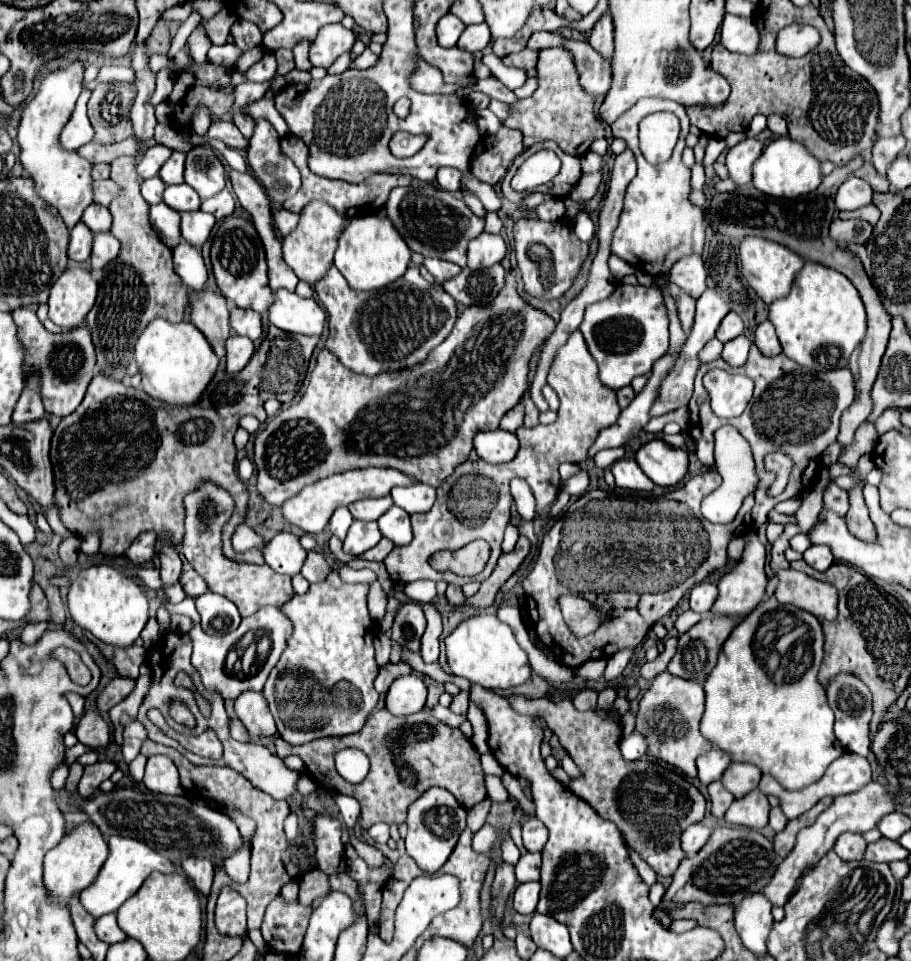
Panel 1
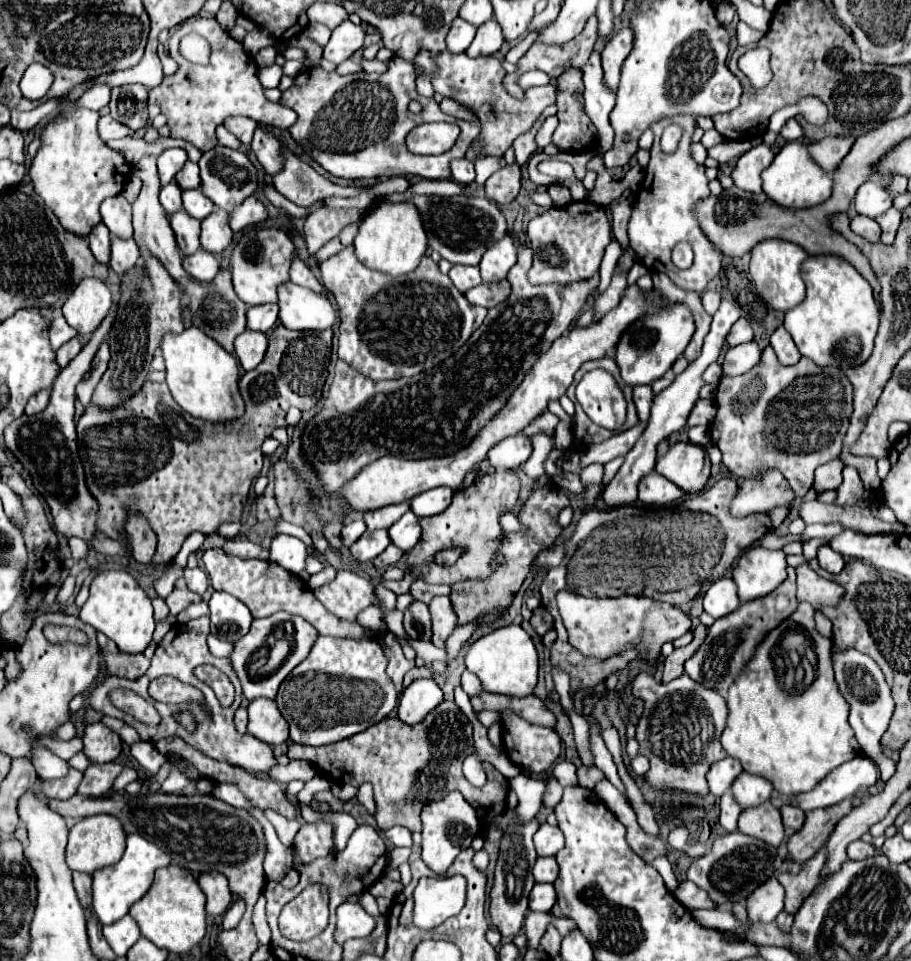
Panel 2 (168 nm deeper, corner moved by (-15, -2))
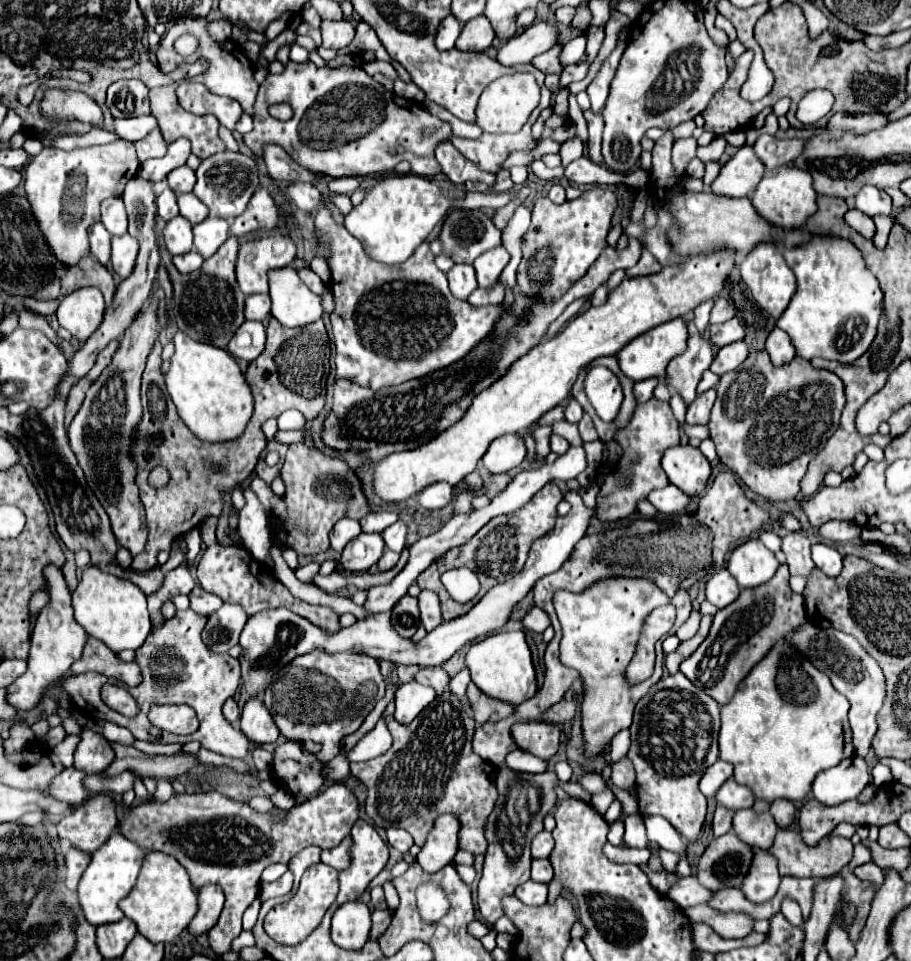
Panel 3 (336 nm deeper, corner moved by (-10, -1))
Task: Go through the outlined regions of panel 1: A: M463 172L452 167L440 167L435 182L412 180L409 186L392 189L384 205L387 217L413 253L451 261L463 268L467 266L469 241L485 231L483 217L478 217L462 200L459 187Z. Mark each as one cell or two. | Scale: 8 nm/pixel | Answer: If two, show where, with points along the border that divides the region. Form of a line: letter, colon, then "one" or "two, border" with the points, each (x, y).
A: two, border (435, 181), (446, 191), (458, 192)

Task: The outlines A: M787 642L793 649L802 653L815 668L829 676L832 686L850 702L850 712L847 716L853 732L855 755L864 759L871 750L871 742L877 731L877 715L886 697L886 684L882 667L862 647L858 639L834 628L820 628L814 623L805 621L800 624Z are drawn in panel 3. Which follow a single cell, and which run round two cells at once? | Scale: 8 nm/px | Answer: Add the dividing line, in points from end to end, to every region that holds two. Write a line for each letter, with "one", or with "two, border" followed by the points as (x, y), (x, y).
A: one

